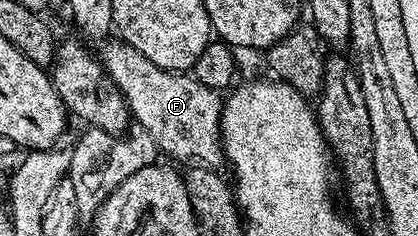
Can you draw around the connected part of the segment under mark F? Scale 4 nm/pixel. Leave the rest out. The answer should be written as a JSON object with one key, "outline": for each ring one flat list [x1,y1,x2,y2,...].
{"outline":[[110,40,108,42,110,45,102,53,99,53,99,60,104,65,105,72,109,74,109,78,117,84,119,91,125,97,132,120,149,133,158,150,164,156,166,153,167,156,174,157,177,161,189,161,185,163,193,167,217,167,217,164,222,164,222,94,218,90,203,87,203,83,199,83,188,72,164,69,151,63,151,59,147,59,147,55,135,51,135,47,131,47,126,41,113,40]]}

